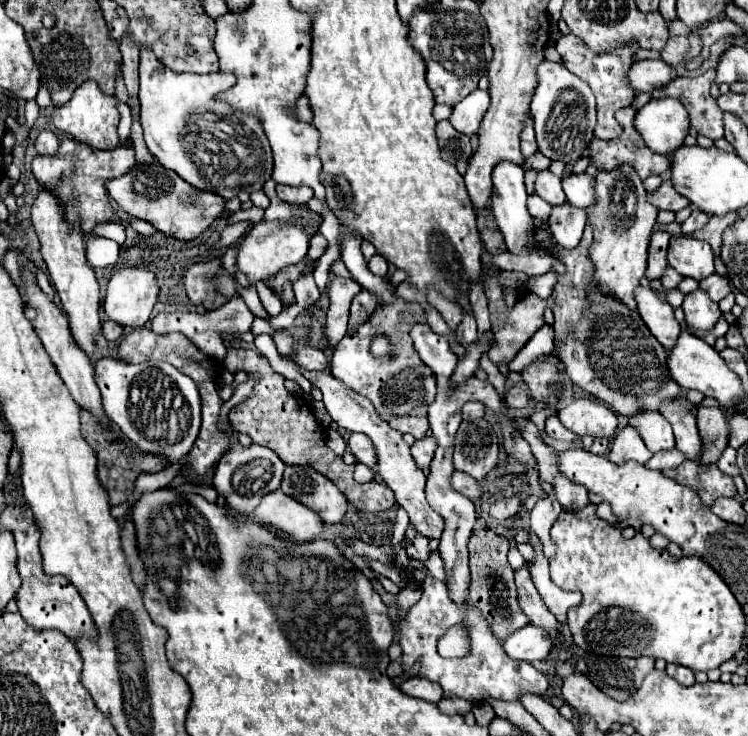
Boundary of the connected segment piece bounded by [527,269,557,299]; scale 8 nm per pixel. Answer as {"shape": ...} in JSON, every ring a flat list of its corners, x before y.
{"shape":[[549,269,545,275,535,277,533,283,527,283,527,287,529,287,531,293,539,295,541,299,549,299,551,297,551,291,555,287,555,281,557,281,557,273,553,269]]}

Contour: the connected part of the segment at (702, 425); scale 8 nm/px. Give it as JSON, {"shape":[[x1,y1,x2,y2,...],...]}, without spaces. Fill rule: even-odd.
{"shape":[[701,407,697,409,697,427,705,445,703,461,717,463,721,453,729,443,729,419,719,407]]}

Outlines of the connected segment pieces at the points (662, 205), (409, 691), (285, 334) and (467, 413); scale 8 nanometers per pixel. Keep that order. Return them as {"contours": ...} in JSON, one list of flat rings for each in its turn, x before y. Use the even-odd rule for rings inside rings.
{"contours":[[[665,179,657,191,649,193,649,201,657,209,669,209,669,211,679,211,679,209,691,205,687,201,687,197,683,197,681,193,675,191,675,187,671,185,671,179]],[[411,677,405,679,399,687,405,695,409,697,417,697,417,699,425,699,429,703,437,703,441,699,441,687,431,683,429,679,421,679,421,677]],[[279,331,273,335,273,341,277,345,277,351,281,357,291,357,293,349,295,349,295,339,289,331]],[[471,401,471,403,463,405,461,417,463,417,463,421,475,421,475,419,481,419,483,417,483,411,485,411,485,407,481,403]]]}

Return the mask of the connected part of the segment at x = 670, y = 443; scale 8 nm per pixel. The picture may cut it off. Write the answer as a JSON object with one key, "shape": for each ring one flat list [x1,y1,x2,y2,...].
{"shape":[[643,411,637,417,631,417,629,423,641,433,641,437,643,437,643,441,651,453,675,449,671,423,661,413]]}

